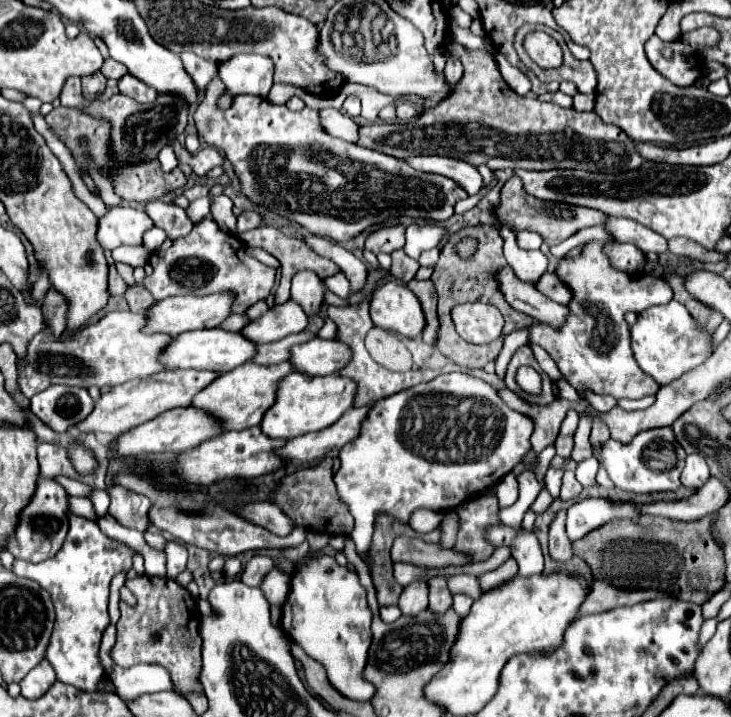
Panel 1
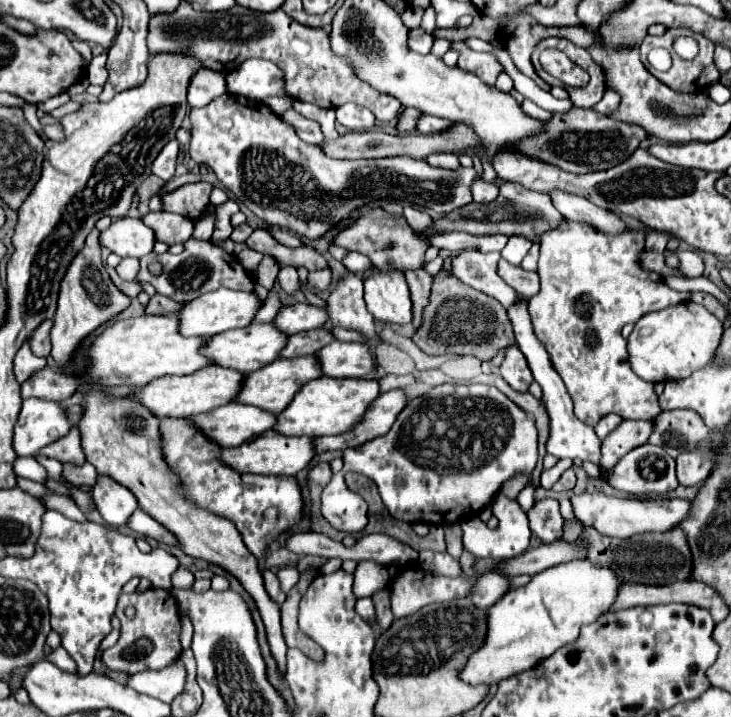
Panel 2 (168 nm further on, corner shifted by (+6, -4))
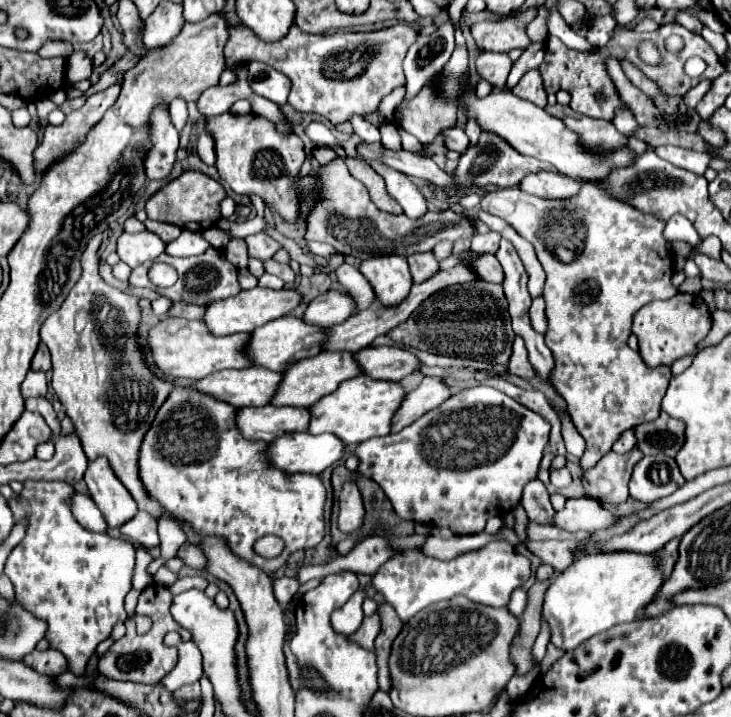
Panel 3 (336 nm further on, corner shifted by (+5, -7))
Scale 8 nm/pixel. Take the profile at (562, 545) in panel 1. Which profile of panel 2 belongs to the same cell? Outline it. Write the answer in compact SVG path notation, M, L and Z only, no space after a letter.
M541 499L535 501L535 505L527 511L531 531L543 541L555 541L561 539L563 533L563 517L559 513L557 499Z

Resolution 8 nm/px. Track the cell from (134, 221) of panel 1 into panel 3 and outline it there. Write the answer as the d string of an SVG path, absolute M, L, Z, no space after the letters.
M148 230L136 232L136 234L122 232L116 246L118 246L120 260L126 262L130 268L136 268L142 262L156 260L166 248L166 244Z

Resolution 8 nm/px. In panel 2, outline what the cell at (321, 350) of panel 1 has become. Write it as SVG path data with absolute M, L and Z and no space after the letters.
M333 341L317 357L329 377L367 377L375 367L375 357L365 343Z

